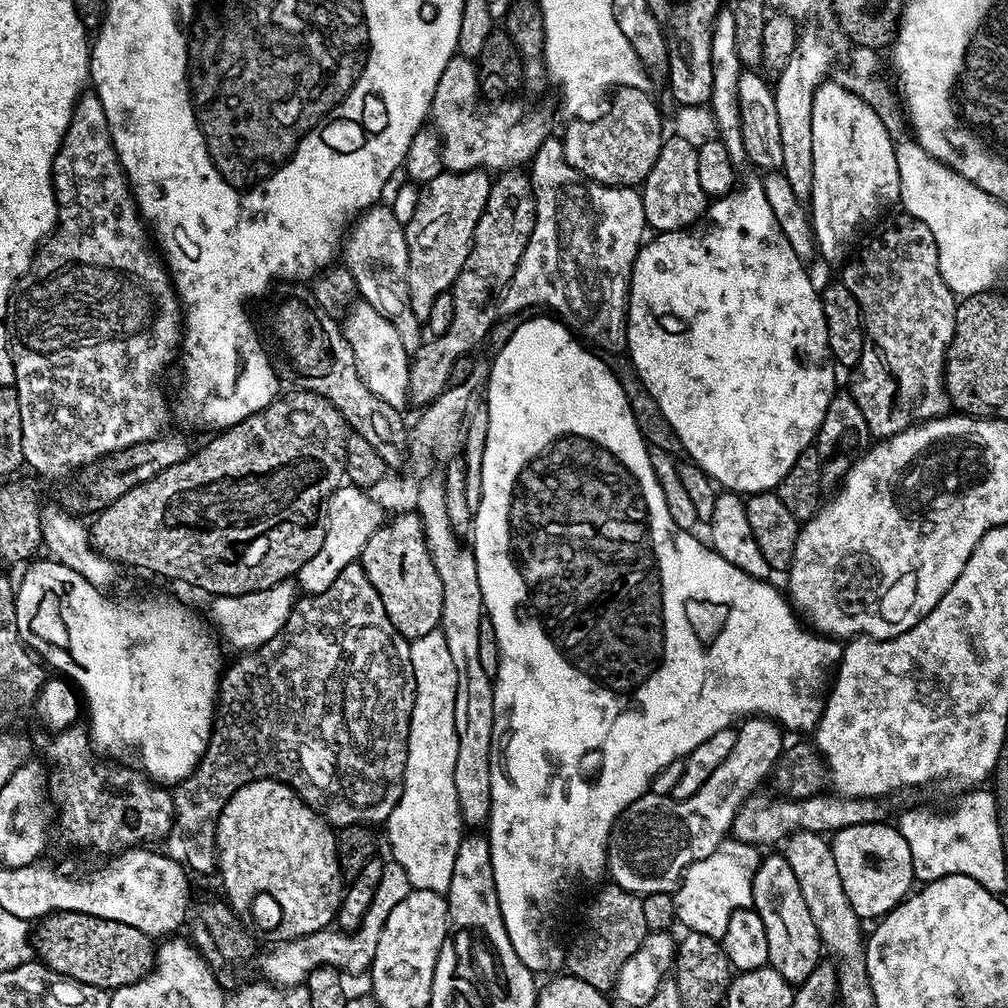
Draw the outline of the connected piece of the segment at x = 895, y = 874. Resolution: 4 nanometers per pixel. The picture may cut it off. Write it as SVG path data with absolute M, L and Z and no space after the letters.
M888 822L855 824L840 829L830 843L838 874L842 874L842 890L846 890L846 898L850 898L861 921L887 916L891 908L913 891L910 846L906 846L906 838L902 838L899 827L892 825L891 828Z

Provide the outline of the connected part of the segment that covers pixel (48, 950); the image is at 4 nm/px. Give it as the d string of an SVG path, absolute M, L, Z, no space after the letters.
M53 912L52 915L41 919L38 926L40 929L36 928L34 932L35 955L50 970L86 986L98 986L109 990L130 986L147 976L152 971L152 965L156 963L157 945L153 938L123 922L106 921L91 917L90 914Z

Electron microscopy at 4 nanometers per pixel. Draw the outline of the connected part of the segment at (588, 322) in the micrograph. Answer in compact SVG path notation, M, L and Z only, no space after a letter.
M549 135L540 143L530 161L530 175L536 199L534 230L530 234L530 242L526 242L518 270L514 270L514 278L510 278L508 289L500 298L499 311L504 314L520 314L523 308L545 304L546 307L553 308L548 310L555 313L589 345L597 344L592 345L597 349L619 349L626 340L626 305L632 267L646 240L646 214L642 210L639 191L632 186L600 184L574 170L574 166L566 162L564 141L559 135Z

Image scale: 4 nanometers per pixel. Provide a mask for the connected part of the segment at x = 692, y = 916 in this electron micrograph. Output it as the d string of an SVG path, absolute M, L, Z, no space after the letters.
M737 843L734 847L727 848L719 848L714 854L692 863L673 893L679 925L684 925L682 927L687 931L706 934L719 940L726 934L730 914L740 908L751 907L754 874L762 859L757 845Z

